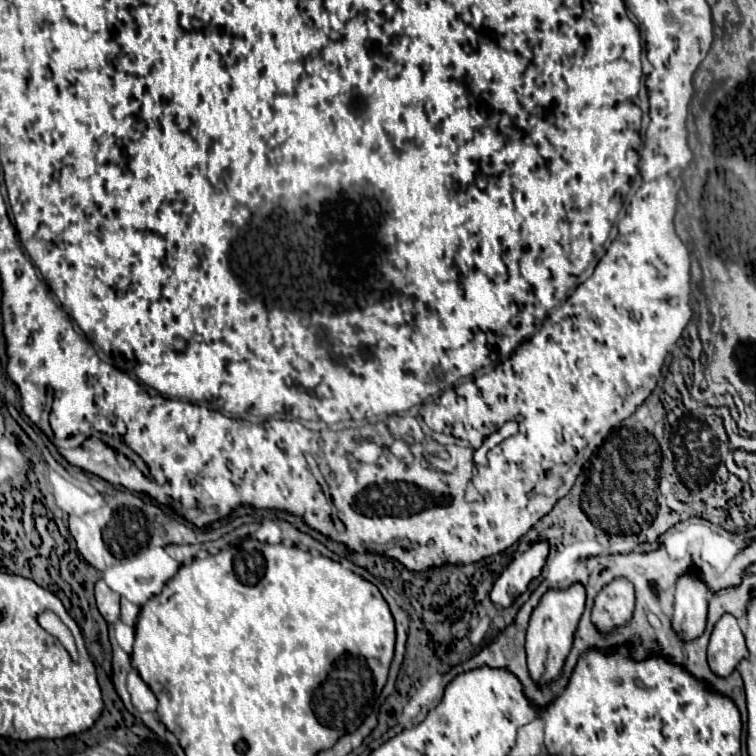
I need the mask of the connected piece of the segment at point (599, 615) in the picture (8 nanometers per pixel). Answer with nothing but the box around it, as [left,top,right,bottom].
[592,578,634,632]

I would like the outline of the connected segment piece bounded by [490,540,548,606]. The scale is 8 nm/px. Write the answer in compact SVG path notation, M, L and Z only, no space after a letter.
M536 542L520 556L516 556L492 586L490 598L496 606L510 606L518 594L526 590L532 578L542 572L548 556L548 542Z

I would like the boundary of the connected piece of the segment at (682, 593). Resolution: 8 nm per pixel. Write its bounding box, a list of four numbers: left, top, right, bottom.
[672,566,710,640]

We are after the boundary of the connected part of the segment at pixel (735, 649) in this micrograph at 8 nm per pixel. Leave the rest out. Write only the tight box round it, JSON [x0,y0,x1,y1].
[708,614,746,676]

